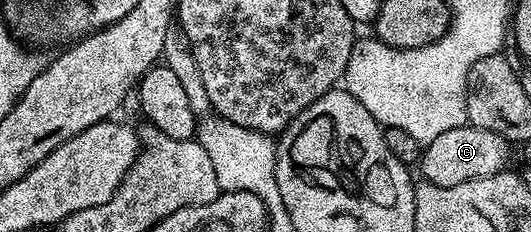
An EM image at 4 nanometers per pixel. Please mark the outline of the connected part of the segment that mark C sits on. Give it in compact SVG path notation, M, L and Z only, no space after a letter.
M471 124L451 127L451 131L443 131L436 139L431 139L422 148L419 170L426 182L439 187L455 187L458 183L467 183L471 179L483 179L502 172L509 161L510 142L495 131L487 131L483 127Z

